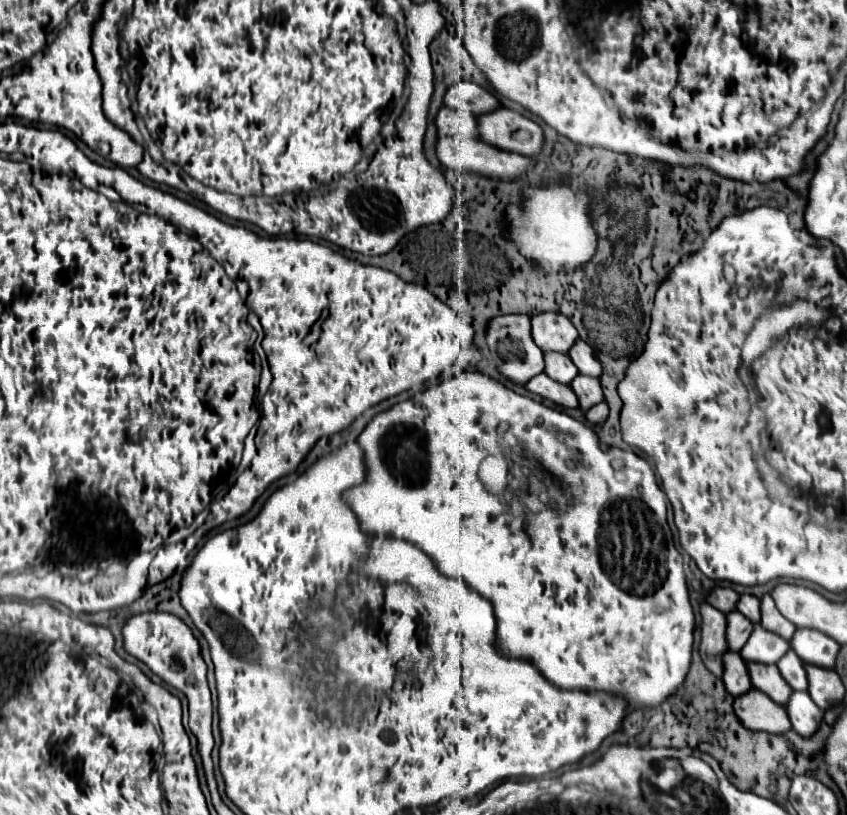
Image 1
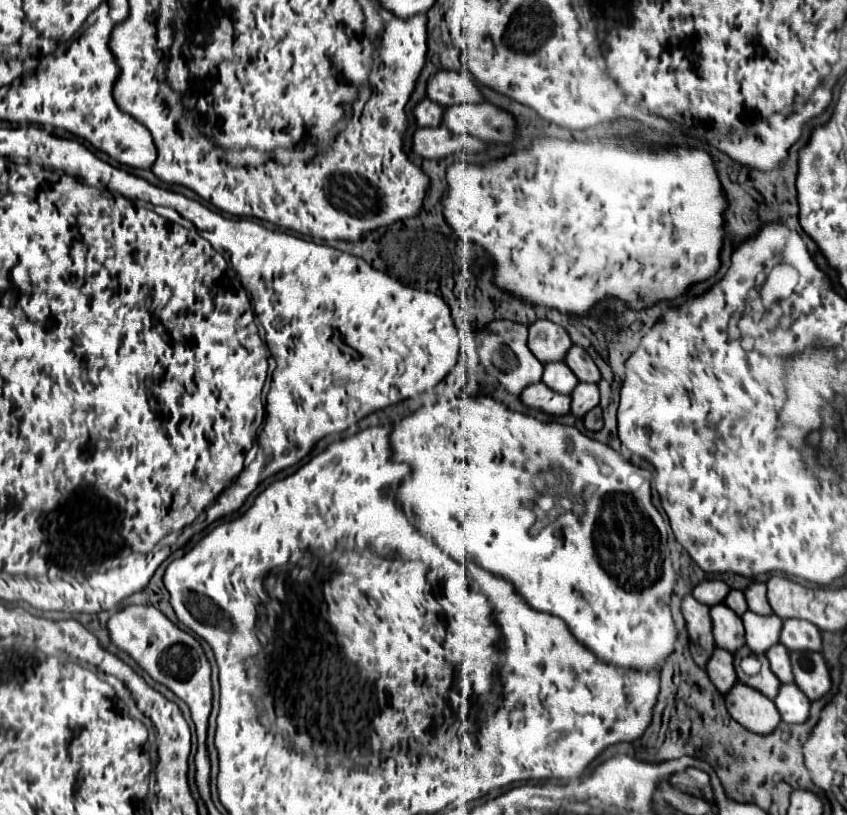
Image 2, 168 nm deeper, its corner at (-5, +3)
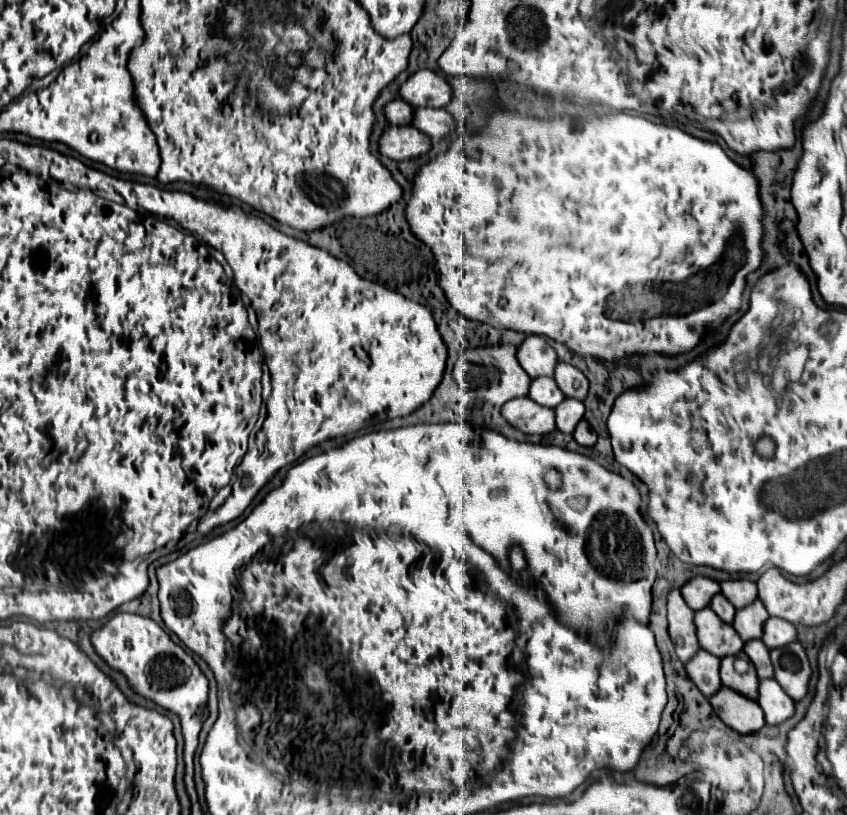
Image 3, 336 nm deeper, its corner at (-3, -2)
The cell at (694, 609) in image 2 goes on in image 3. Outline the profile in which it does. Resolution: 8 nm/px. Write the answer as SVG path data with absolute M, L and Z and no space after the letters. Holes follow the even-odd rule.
M671 590L667 596L667 610L669 610L669 634L675 644L675 652L681 662L689 662L697 650L701 650L697 640L697 628L693 624L695 612L687 606L679 590Z

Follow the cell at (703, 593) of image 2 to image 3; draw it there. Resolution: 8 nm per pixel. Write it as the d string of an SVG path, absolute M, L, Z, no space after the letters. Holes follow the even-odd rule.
M693 578L689 580L683 588L681 588L681 594L685 598L685 602L689 604L689 608L693 610L701 610L701 608L707 608L709 606L709 600L713 600L715 594L721 592L721 586L719 582L711 580L711 578Z

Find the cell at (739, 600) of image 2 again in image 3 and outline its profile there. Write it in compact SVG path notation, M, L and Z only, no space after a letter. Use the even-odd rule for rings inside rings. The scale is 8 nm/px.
M717 594L713 600L711 600L711 610L723 620L723 622L727 622L727 624L731 624L733 622L733 616L735 616L735 606L733 604L729 604L729 600L725 600L725 596L723 594Z

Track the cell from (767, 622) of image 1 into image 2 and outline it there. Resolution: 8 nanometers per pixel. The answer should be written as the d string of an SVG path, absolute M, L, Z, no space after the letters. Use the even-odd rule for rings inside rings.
M751 583L743 593L745 593L745 601L747 601L747 607L759 615L767 615L767 611L771 611L769 603L767 603L767 597L765 597L765 583Z

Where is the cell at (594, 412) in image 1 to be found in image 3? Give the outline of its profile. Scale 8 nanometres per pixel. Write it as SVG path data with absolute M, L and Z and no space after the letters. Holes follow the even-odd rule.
M581 420L573 432L573 438L581 444L581 446L593 446L597 442L597 434L593 432L593 428L589 426L587 420Z

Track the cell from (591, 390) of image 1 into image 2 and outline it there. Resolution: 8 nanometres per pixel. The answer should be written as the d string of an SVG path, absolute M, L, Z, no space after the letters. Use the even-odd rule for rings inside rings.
M579 383L571 393L571 413L583 417L589 409L599 405L599 389L593 383Z

